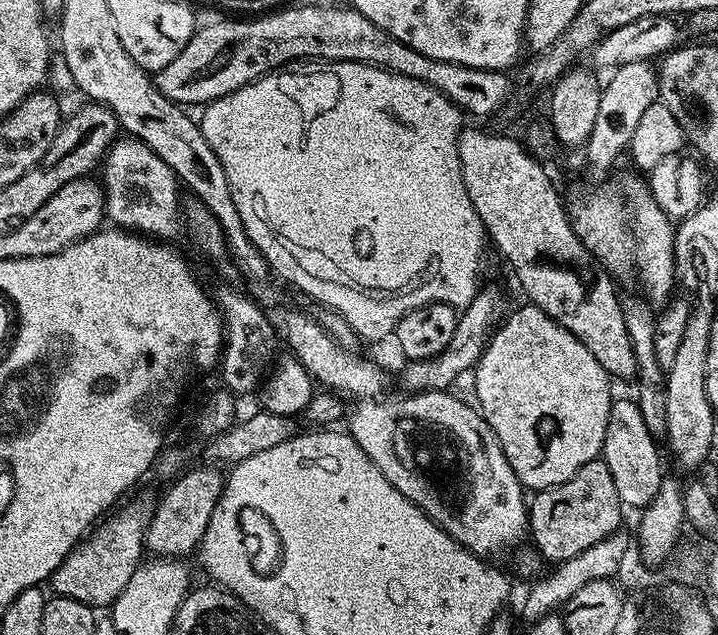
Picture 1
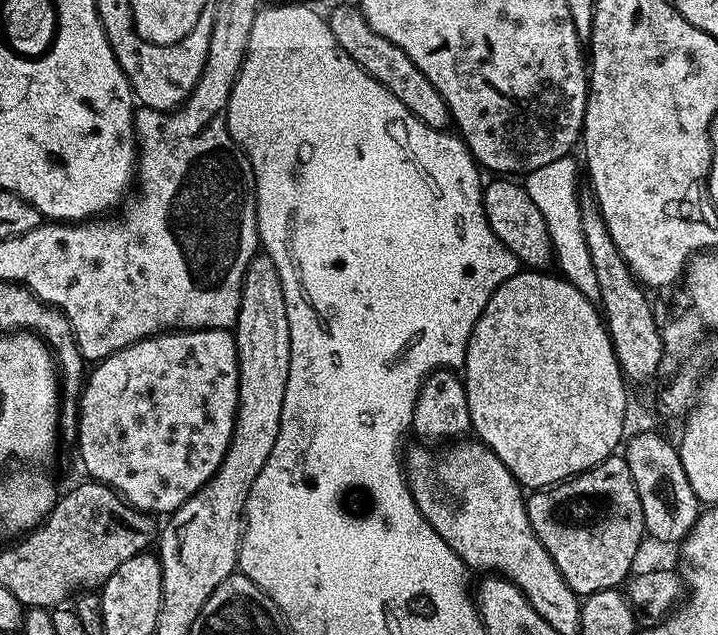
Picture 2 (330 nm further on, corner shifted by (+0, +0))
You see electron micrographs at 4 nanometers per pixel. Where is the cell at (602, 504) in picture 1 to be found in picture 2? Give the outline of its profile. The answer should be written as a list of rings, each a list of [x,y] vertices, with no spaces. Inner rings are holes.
[[[613,454],[587,472],[582,472],[553,487],[533,491],[527,497],[526,503],[534,534],[540,539],[542,546],[546,546],[562,578],[566,578],[566,582],[576,591],[577,596],[583,598],[598,590],[620,588],[629,579],[631,560],[646,533],[642,502],[638,498],[638,490],[630,474],[630,466],[624,461],[623,455]]]

